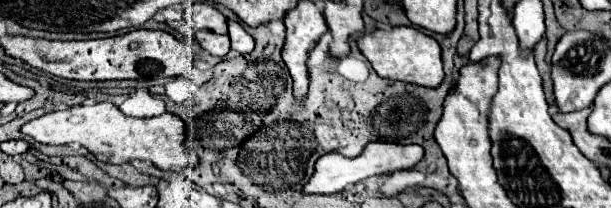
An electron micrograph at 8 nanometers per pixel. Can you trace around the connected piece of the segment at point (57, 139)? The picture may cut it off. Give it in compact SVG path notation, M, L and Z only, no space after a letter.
M95 103L91 107L69 107L63 111L47 113L39 119L33 119L21 127L23 133L31 135L39 143L49 145L65 145L79 143L89 149L99 161L111 163L129 163L133 159L145 159L157 165L163 171L183 171L187 167L199 165L195 153L191 153L185 145L185 129L183 121L173 113L163 113L151 119L133 119L123 115L113 103Z

